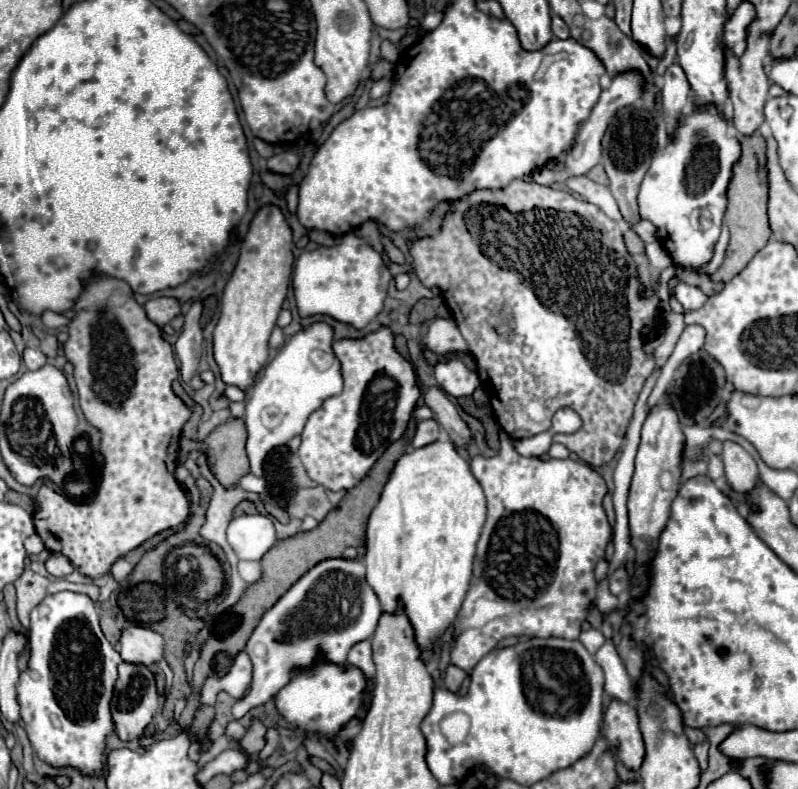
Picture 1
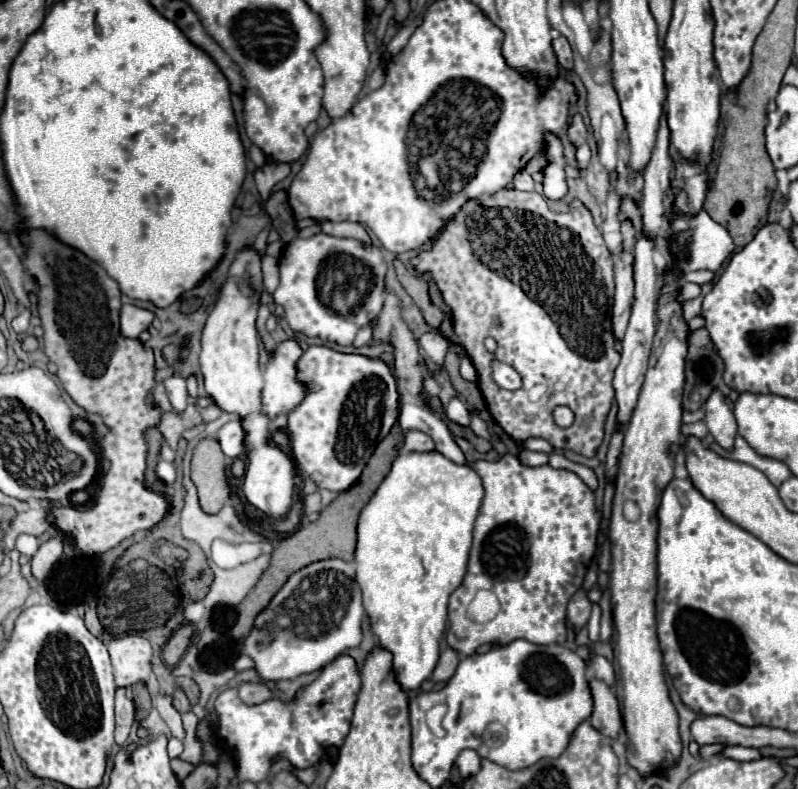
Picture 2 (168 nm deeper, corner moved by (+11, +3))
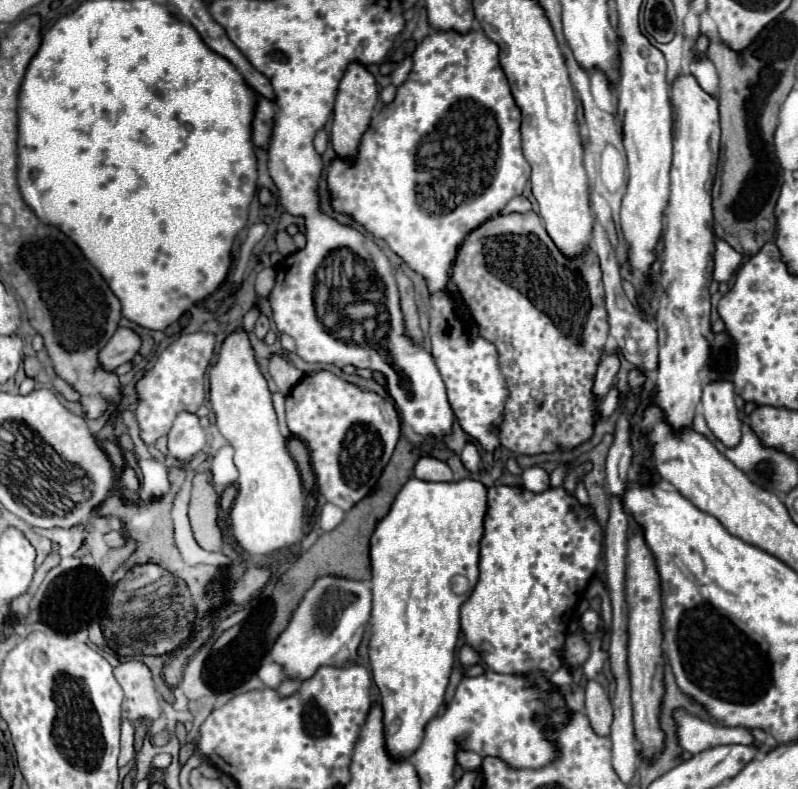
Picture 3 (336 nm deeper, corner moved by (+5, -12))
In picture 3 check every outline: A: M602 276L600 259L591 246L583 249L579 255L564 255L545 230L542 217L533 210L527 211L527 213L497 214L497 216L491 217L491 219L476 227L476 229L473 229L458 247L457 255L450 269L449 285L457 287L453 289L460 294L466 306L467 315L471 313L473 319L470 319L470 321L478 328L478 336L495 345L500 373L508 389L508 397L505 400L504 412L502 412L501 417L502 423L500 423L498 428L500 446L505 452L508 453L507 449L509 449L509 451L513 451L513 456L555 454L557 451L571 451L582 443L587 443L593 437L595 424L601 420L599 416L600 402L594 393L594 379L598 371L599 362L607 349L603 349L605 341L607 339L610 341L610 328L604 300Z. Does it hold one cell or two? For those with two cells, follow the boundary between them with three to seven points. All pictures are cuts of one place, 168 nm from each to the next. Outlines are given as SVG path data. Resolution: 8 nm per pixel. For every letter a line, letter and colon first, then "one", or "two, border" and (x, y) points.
A: one

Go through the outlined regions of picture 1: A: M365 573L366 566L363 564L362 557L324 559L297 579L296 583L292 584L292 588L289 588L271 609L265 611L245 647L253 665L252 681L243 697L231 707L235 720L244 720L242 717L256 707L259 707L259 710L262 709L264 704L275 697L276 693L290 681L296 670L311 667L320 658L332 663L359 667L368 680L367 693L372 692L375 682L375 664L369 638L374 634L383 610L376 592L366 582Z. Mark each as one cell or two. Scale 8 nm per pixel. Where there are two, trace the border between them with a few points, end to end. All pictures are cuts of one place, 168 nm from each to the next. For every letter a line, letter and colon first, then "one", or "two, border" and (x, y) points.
A: two, border (368, 639), (364, 638), (356, 642), (349, 649), (345, 663)

